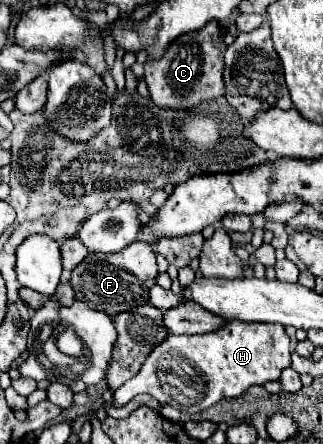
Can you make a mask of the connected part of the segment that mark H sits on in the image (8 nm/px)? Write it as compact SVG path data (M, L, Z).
M228 322L226 328L202 336L168 336L152 354L148 356L148 362L140 368L140 374L136 378L124 382L114 396L112 406L124 406L128 400L132 400L136 394L152 394L160 404L168 404L178 408L180 412L194 414L210 408L212 404L224 400L224 398L236 398L244 394L254 384L266 384L280 380L280 374L284 368L290 366L290 338L282 326L276 324L256 324L256 322Z

